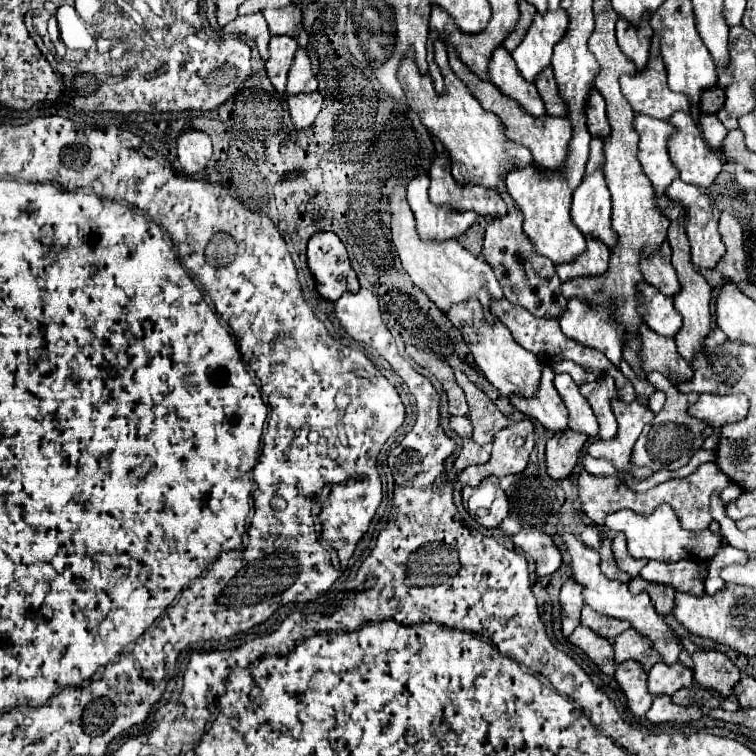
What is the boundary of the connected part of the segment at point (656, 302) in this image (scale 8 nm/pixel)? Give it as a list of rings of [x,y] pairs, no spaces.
[[[641,281],[637,295],[645,299],[645,323],[663,337],[675,337],[681,329],[681,315],[673,307],[673,299],[657,291],[653,285]]]

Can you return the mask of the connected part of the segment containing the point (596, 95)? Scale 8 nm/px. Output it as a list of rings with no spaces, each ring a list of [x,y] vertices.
[[[593,87],[587,95],[587,105],[585,105],[585,117],[587,117],[587,129],[595,137],[607,137],[609,135],[609,123],[605,115],[605,101],[601,93]]]

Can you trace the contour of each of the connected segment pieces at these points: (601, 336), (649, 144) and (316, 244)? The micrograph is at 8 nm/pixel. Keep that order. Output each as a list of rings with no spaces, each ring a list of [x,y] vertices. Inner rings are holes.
[[[569,299],[565,315],[561,315],[559,323],[567,337],[599,349],[613,365],[619,365],[621,329],[613,327],[613,323],[605,319],[605,307],[589,307],[589,303],[581,303],[581,299]]]
[[[637,115],[635,131],[639,133],[639,163],[653,183],[657,205],[661,205],[665,199],[665,187],[669,187],[669,183],[679,177],[679,171],[671,163],[667,151],[667,141],[673,133],[673,125],[655,117]]]
[[[315,233],[307,245],[307,263],[317,281],[317,291],[337,301],[343,293],[357,293],[359,281],[351,269],[347,249],[335,233]]]

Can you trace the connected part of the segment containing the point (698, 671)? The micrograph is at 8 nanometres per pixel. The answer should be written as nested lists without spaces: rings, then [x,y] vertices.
[[[699,651],[693,653],[695,661],[695,681],[703,687],[719,691],[723,697],[731,697],[735,685],[741,679],[739,669],[733,661],[719,651]]]

